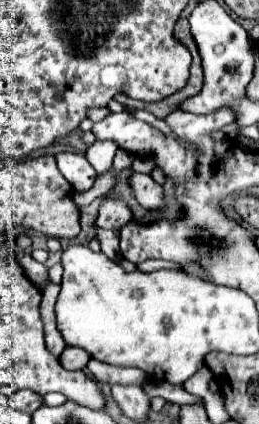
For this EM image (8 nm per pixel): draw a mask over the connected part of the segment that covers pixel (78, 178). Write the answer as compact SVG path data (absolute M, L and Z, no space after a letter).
M60 152L60 154L56 154L56 162L58 162L58 170L72 184L74 190L88 190L88 188L92 188L96 172L94 172L90 162L82 154Z

